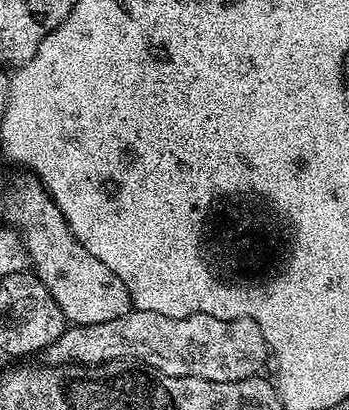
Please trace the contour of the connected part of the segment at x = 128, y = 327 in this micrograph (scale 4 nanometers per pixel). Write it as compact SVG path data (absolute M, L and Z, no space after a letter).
M132 309L119 320L103 324L70 325L43 352L50 366L104 366L106 362L132 360L167 376L202 378L216 382L238 382L258 377L267 366L269 348L259 332L259 324L250 318L216 318L192 314L182 318L159 316L159 312Z

